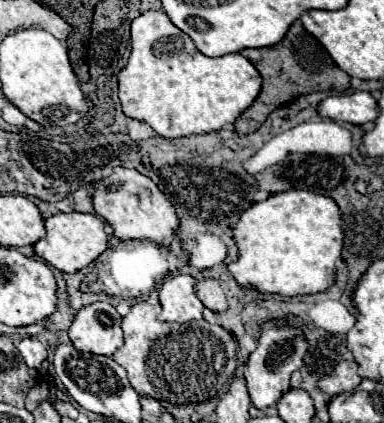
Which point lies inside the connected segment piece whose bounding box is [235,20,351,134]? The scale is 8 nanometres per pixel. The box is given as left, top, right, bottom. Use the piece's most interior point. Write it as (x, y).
(311, 69)

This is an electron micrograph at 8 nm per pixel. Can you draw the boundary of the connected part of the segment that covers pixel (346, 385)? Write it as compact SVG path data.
M353 360L339 362L335 370L323 378L317 380L317 388L329 396L353 392L361 384L361 376L357 374L357 364Z

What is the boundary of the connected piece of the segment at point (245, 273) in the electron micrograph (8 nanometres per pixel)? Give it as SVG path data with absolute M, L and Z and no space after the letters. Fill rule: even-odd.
M281 192L273 194L263 202L247 208L239 222L233 228L233 240L239 248L239 258L227 264L227 270L243 288L255 288L263 294L279 294L279 296L299 296L299 294L317 294L327 290L333 284L333 268L341 256L343 248L343 230L341 216L335 200L329 196L313 194L313 192Z

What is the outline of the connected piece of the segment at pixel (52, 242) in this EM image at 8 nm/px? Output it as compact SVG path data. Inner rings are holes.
M55 214L45 220L45 238L33 244L33 252L61 272L77 272L91 264L107 248L107 234L103 224L105 222L93 214Z

